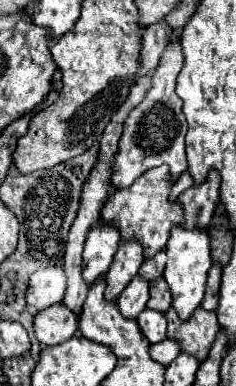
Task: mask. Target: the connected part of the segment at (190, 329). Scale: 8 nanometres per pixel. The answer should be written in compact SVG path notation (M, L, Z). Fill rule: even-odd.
M170 307L166 311L166 319L168 319L168 337L178 339L182 351L194 355L198 361L204 361L216 339L216 333L220 331L216 311L206 311L198 307L190 315L190 319L182 321L178 313L174 313L174 307Z

